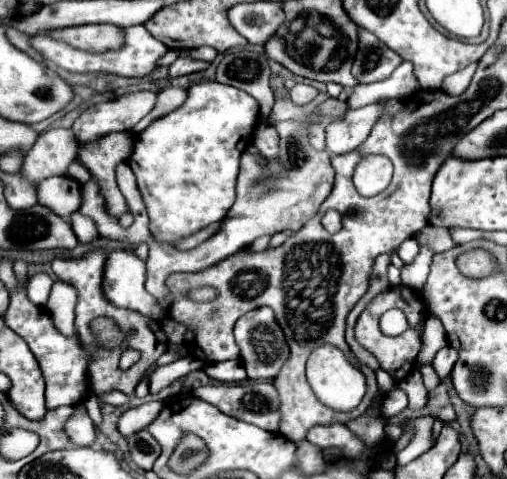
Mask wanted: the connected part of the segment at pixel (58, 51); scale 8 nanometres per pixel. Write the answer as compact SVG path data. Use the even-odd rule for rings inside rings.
M132 25L124 27L124 47L120 51L104 51L104 53L90 53L80 51L74 47L68 47L64 41L52 39L52 37L30 37L32 49L36 49L44 59L56 63L58 67L72 71L72 73L110 73L110 75L122 75L122 77L144 77L150 75L156 69L156 61L166 55L168 47L148 35L144 25Z

